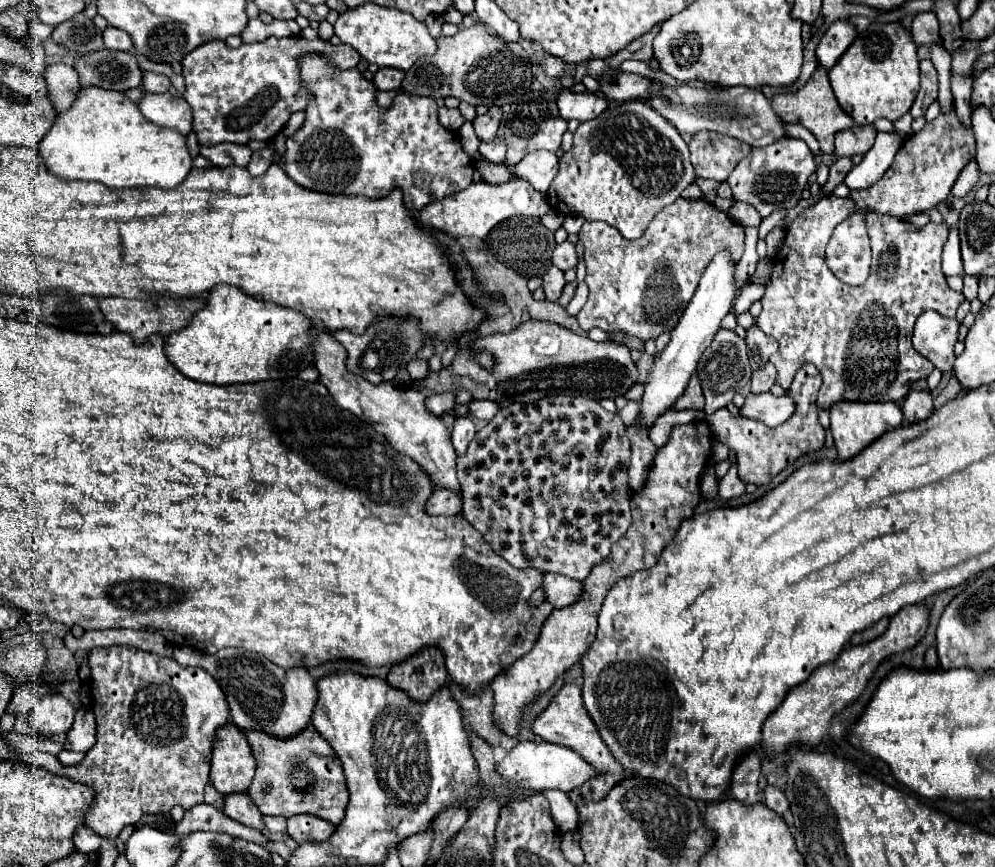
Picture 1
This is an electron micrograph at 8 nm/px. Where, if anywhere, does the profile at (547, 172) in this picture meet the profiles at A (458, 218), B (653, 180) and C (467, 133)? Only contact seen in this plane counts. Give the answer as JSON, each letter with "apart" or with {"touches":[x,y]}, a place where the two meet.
{"A":{"touches":[530,183]},"B":{"touches":[555,176]},"C":"apart"}

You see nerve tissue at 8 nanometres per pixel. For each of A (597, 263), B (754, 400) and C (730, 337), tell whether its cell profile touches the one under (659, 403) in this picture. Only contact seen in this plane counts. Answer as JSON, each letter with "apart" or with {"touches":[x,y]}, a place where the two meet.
{"A":{"touches":[699,280]},"B":"apart","C":{"touches":[705,349]}}

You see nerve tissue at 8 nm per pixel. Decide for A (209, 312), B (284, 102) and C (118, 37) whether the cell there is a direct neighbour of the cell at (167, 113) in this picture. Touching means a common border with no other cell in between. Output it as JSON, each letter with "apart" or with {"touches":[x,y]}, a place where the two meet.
{"A":"apart","B":{"touches":[190,111]},"C":"apart"}

